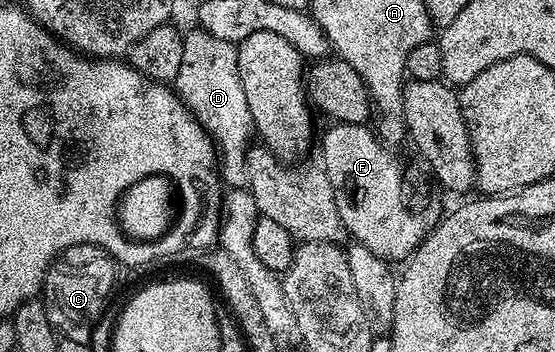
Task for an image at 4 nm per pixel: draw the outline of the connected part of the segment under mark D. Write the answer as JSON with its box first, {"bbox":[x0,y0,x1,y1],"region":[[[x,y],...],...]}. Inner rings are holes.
{"bbox":[173,29,254,189],"region":[[[200,29],[187,31],[183,36],[180,70],[173,87],[186,108],[212,137],[219,154],[222,182],[228,188],[241,189],[247,186],[247,150],[254,125],[245,89],[241,87],[237,55],[238,48],[227,40],[216,39]]]}

